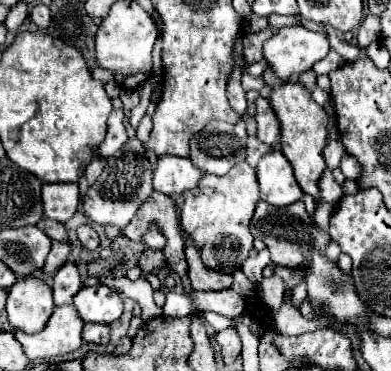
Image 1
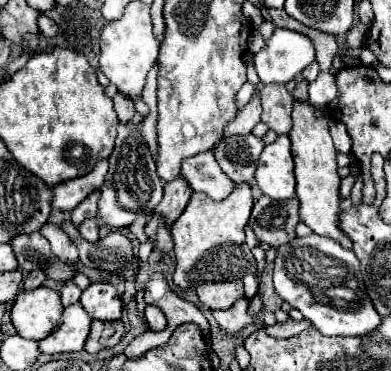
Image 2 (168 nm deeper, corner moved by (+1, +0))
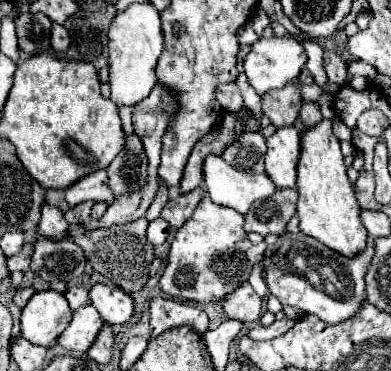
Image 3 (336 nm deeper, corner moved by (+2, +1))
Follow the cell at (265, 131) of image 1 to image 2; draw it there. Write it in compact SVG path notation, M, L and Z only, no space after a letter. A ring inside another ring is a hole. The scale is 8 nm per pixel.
M265 85L261 91L263 115L261 121L269 125L277 135L291 131L291 111L293 111L293 95L285 89L285 85Z

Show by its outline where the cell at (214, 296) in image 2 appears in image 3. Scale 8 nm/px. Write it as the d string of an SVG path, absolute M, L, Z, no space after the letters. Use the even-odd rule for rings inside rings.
M248 282L240 284L234 292L224 296L222 300L218 300L218 304L228 314L228 318L234 318L240 322L254 322L262 314L262 310L260 310L262 300L256 296L256 292L252 290L252 286Z

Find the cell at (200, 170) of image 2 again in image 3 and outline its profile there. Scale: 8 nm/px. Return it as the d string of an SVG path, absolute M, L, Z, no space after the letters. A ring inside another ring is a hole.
M216 154L204 158L204 188L212 202L234 208L240 214L248 214L252 202L276 192L268 176L238 172Z

